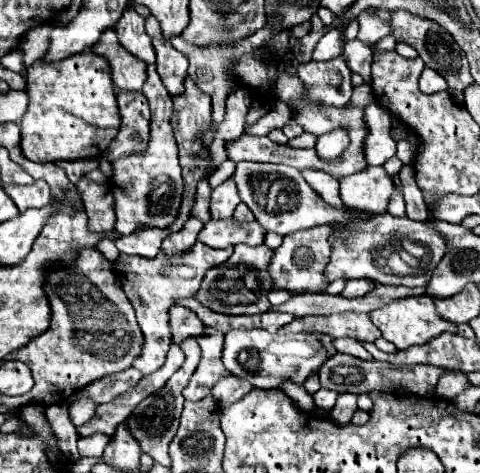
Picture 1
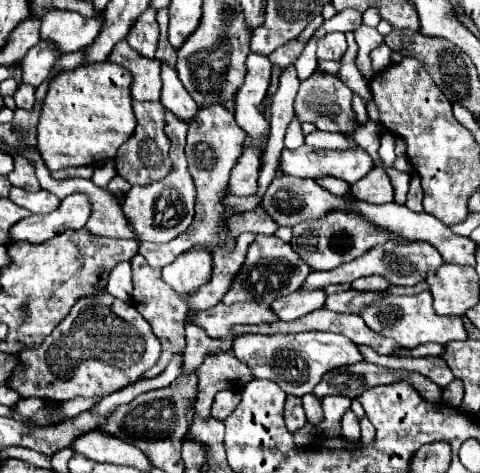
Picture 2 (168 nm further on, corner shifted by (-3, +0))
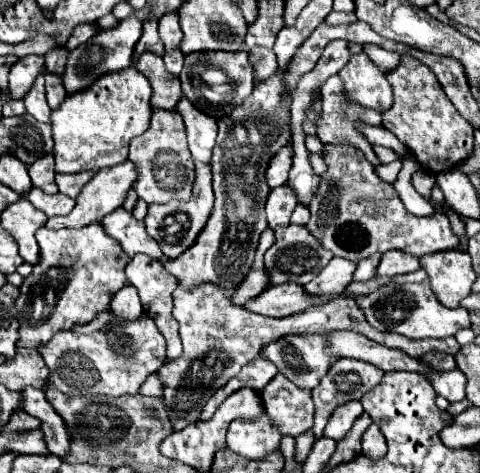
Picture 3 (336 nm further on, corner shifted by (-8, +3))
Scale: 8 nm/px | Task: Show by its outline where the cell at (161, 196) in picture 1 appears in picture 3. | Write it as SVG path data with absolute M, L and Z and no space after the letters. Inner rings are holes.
M194 161L194 171L196 171L196 179L194 179L192 195L190 195L188 201L150 203L148 213L144 217L144 225L146 225L148 235L152 239L156 239L156 243L160 245L160 249L166 257L178 257L184 249L188 249L188 245L192 245L192 241L196 239L196 233L200 233L200 229L206 225L208 213L212 211L212 173L210 173L210 165L202 163L202 161Z

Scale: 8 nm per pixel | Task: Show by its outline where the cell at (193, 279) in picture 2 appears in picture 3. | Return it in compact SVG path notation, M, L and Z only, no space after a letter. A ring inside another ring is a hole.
M200 283L196 289L184 289L182 285L178 285L174 291L174 317L180 323L180 337L182 337L184 353L176 361L162 365L158 371L160 379L164 381L166 405L170 411L176 411L179 415L177 418L172 415L172 420L176 419L173 424L174 432L182 430L195 421L196 414L202 411L202 407L212 397L212 393L216 389L220 389L230 377L234 377L246 363L256 359L256 355L260 353L264 343L276 341L278 337L284 337L284 335L350 329L350 331L366 335L368 339L372 339L380 345L400 349L410 357L420 357L428 351L444 351L444 353L456 355L460 349L460 345L456 343L454 337L448 337L444 341L428 341L428 339L412 341L408 337L400 337L398 333L376 331L376 329L372 329L372 325L368 325L362 309L350 297L336 297L324 305L308 307L306 311L296 313L292 317L274 319L274 317L248 313L244 307L232 305L228 301L230 293L232 293L230 289L224 289L216 283Z

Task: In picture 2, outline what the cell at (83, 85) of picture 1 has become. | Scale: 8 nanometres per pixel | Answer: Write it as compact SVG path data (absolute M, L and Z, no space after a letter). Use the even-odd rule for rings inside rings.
M111 62L87 64L57 74L49 84L37 126L37 150L45 166L49 170L61 170L67 166L93 166L111 160L117 148L135 132L129 88L129 72Z

